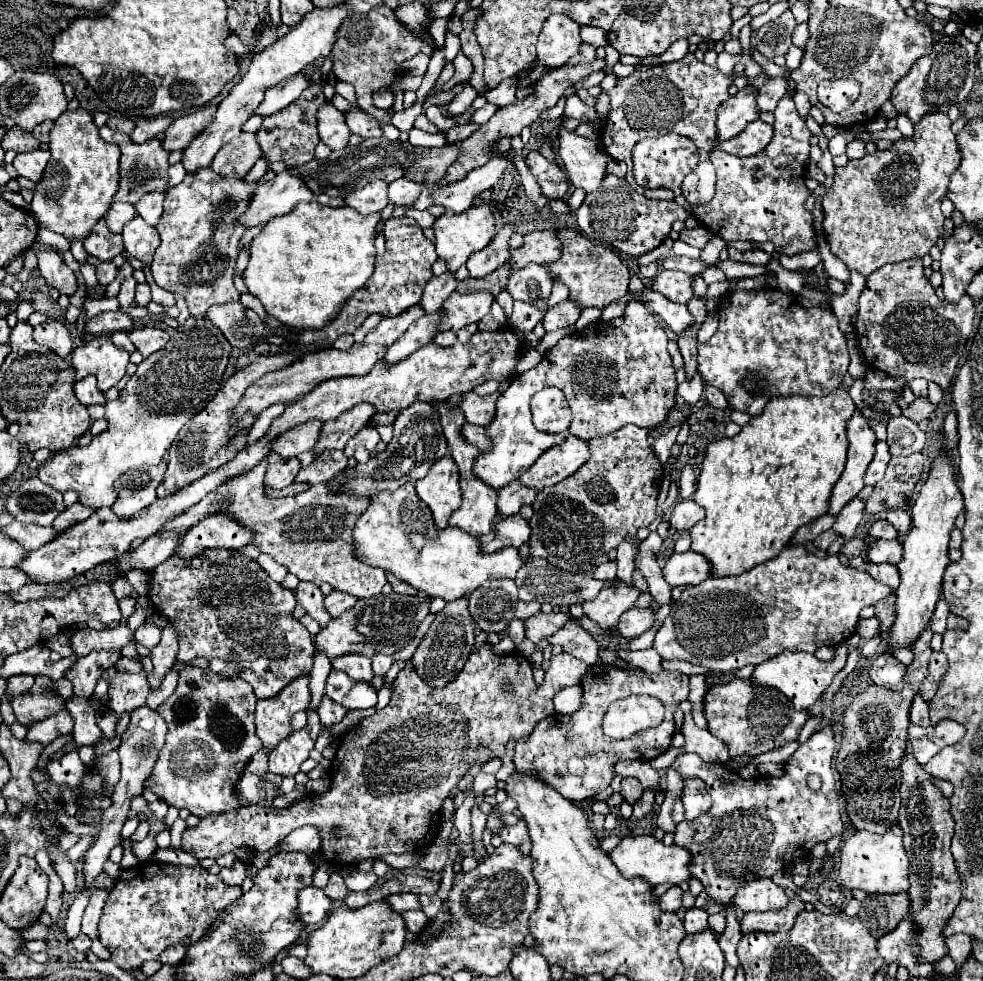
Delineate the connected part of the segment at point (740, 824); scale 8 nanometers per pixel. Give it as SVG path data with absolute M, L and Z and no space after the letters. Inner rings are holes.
M823 726L785 762L781 776L743 780L731 766L705 762L699 754L679 754L675 758L671 768L683 778L701 778L713 800L709 814L693 822L683 820L675 830L675 844L693 854L691 876L701 880L713 900L727 904L745 882L759 876L773 876L777 870L789 868L791 862L807 856L817 842L825 842L843 832L833 752L833 728ZM809 774L823 778L821 790L813 792L807 788Z

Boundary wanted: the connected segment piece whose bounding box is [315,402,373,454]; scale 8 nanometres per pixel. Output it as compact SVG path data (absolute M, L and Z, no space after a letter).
M363 402L361 406L357 408L353 406L353 410L347 410L335 420L325 422L315 454L321 454L325 450L343 450L347 440L353 438L367 424L371 416L373 416L373 406L369 406L369 402Z

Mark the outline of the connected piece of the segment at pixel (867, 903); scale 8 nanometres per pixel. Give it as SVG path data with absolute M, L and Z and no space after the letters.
M867 894L861 902L859 918L869 932L879 938L891 932L909 912L909 894Z

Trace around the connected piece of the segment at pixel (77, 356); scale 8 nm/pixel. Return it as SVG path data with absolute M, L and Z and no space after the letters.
M107 336L89 340L71 352L75 380L93 374L103 392L107 392L111 386L117 386L117 382L125 376L127 364L129 354L121 348L115 348Z

